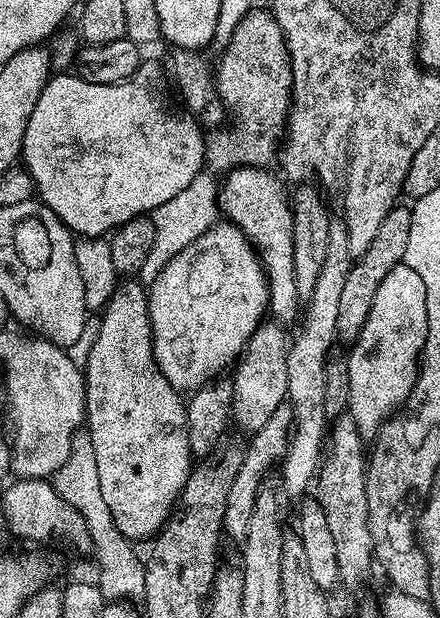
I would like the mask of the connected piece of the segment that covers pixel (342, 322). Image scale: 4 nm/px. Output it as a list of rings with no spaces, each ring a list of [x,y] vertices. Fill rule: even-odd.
[[[394,206],[383,218],[379,231],[371,246],[361,256],[354,259],[351,270],[347,274],[347,283],[343,285],[343,298],[339,302],[339,319],[336,320],[337,340],[352,342],[359,338],[363,330],[363,322],[367,322],[367,314],[371,314],[371,306],[375,303],[375,294],[383,278],[395,270],[395,266],[404,261],[407,254],[407,238],[411,235],[411,211],[408,207]]]

